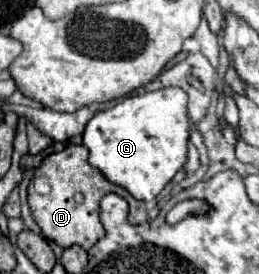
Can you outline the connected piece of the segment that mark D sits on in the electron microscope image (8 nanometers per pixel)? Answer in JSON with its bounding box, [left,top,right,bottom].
[28,144,146,250]

